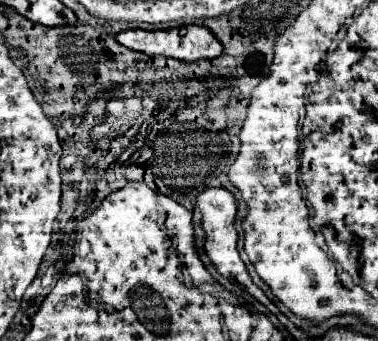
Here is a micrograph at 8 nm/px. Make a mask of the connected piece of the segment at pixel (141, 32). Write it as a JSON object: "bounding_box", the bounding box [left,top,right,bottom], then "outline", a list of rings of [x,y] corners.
{"bounding_box":[115,25,223,61],"outline":[[[187,25],[183,27],[183,33],[179,27],[175,29],[167,29],[167,31],[145,31],[145,29],[127,29],[115,35],[115,39],[133,51],[141,51],[147,55],[165,55],[165,57],[173,57],[179,61],[199,61],[199,59],[215,59],[223,53],[221,43],[217,41],[217,37],[201,25]]]}

